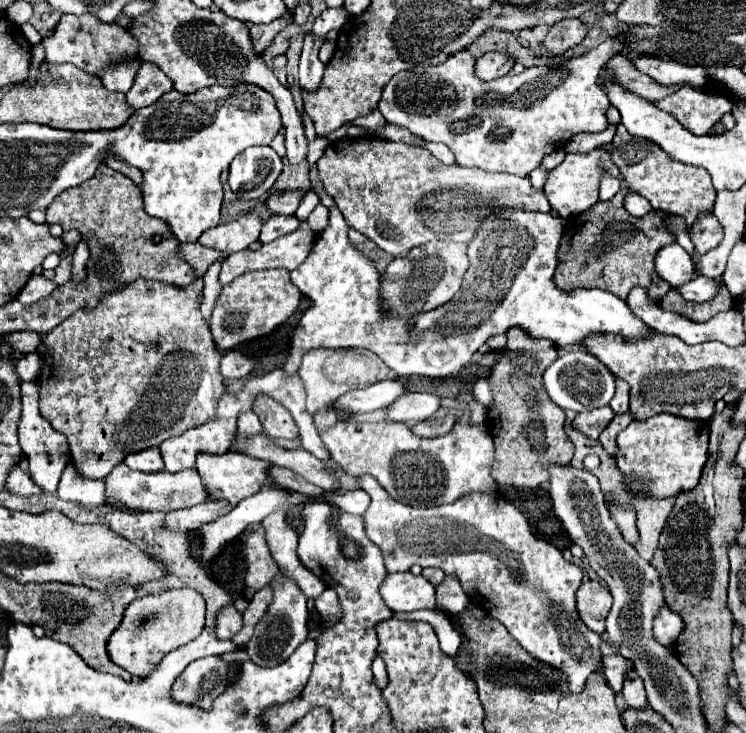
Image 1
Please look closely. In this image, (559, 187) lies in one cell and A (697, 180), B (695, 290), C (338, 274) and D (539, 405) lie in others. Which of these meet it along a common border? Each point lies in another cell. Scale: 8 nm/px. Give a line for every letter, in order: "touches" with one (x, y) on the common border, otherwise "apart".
A: touches (612, 161)
B: apart
C: touches (559, 215)
D: apart

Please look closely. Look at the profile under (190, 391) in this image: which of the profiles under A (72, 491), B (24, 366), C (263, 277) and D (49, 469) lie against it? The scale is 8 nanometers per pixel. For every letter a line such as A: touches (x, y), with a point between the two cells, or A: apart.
A: touches (81, 473)
B: touches (40, 367)
C: touches (212, 336)
D: touches (50, 423)

